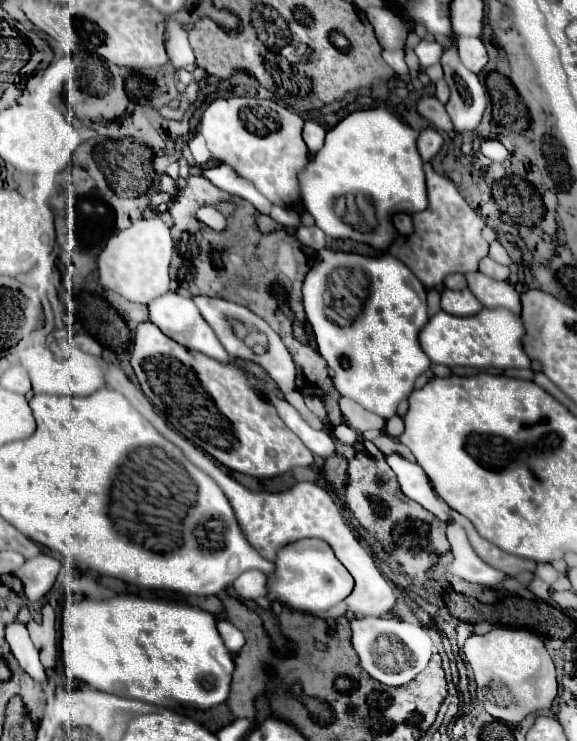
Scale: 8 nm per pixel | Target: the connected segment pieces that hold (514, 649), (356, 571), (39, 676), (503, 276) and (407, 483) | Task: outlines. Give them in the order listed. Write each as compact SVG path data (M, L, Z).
M494 628L484 636L472 634L464 644L464 656L476 680L476 698L496 720L522 722L528 714L552 706L558 688L554 664L536 634L522 628Z
M108 364L108 374L106 374L106 382L108 386L116 388L118 392L122 392L132 406L148 420L154 424L154 428L164 434L164 438L168 438L172 444L176 444L184 456L200 470L206 470L206 474L224 490L224 494L228 496L228 502L236 514L238 526L244 532L246 540L252 544L252 548L256 548L256 552L266 558L266 560L274 560L276 558L276 550L284 544L302 540L302 538L320 538L324 542L330 544L330 548L334 550L336 558L350 570L356 586L352 590L352 594L346 598L346 608L348 612L352 612L354 616L372 616L372 618L384 618L384 616L394 616L396 612L396 594L390 588L390 584L386 582L386 578L380 574L380 570L376 568L372 556L360 546L360 542L354 538L354 534L350 532L350 528L346 526L346 522L342 520L336 502L332 500L332 496L318 484L314 482L298 482L294 484L290 490L284 492L252 492L248 488L244 488L242 484L238 484L234 478L230 478L228 474L224 474L220 468L214 466L214 462L208 458L208 454L200 448L196 448L194 444L190 444L180 432L172 430L166 422L166 418L162 414L158 414L150 400L142 394L140 388L136 388L118 366Z
M20 622L6 624L6 642L10 644L10 650L16 656L16 660L20 662L22 670L28 672L34 680L44 682L46 680L46 672L44 672L44 668L40 664L38 650L34 648L26 626L20 624Z
M482 258L480 260L480 272L486 274L486 276L490 276L490 278L494 278L494 280L508 280L510 268L494 262L492 258Z
M400 454L386 456L386 462L396 472L398 484L410 500L424 506L428 512L432 512L442 522L448 522L450 506L446 502L442 502L442 498L434 492L430 478L426 476L426 472L416 462L408 462Z

